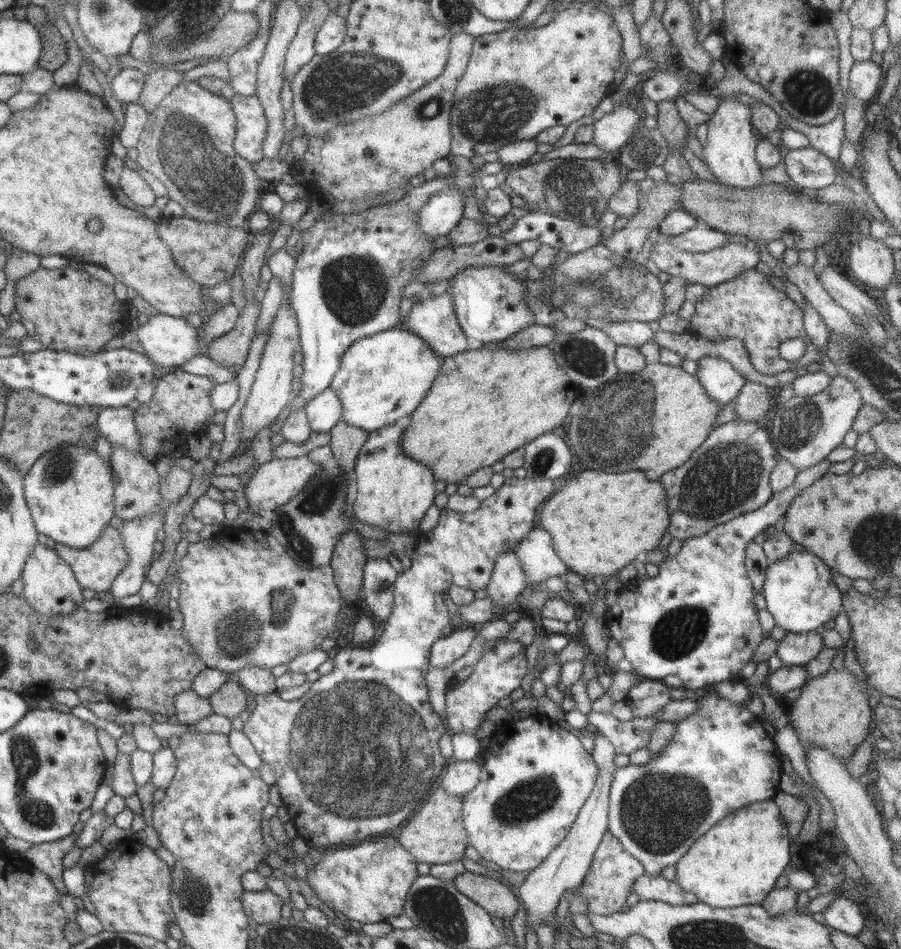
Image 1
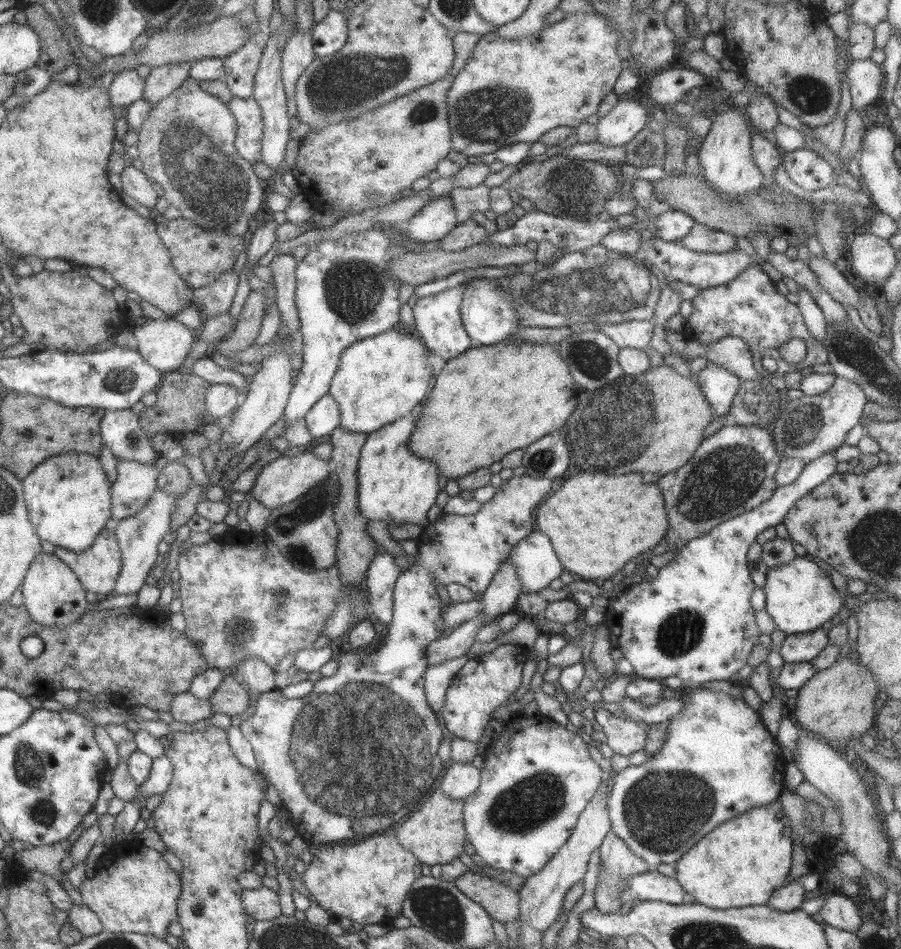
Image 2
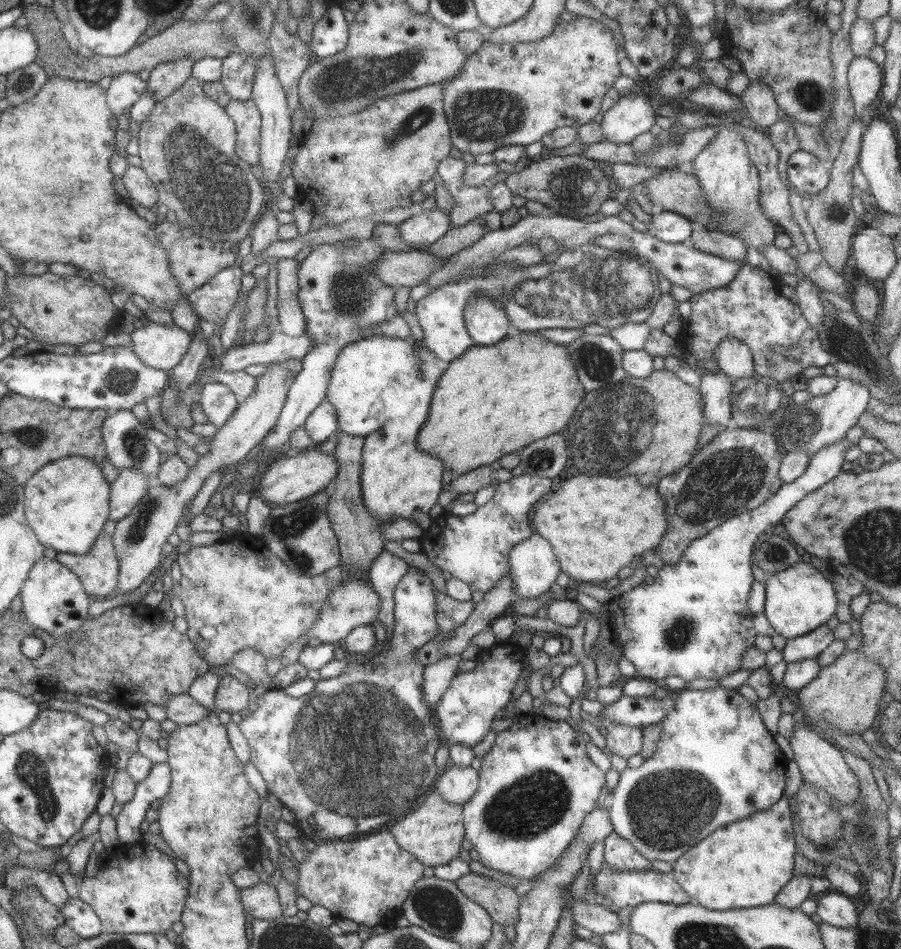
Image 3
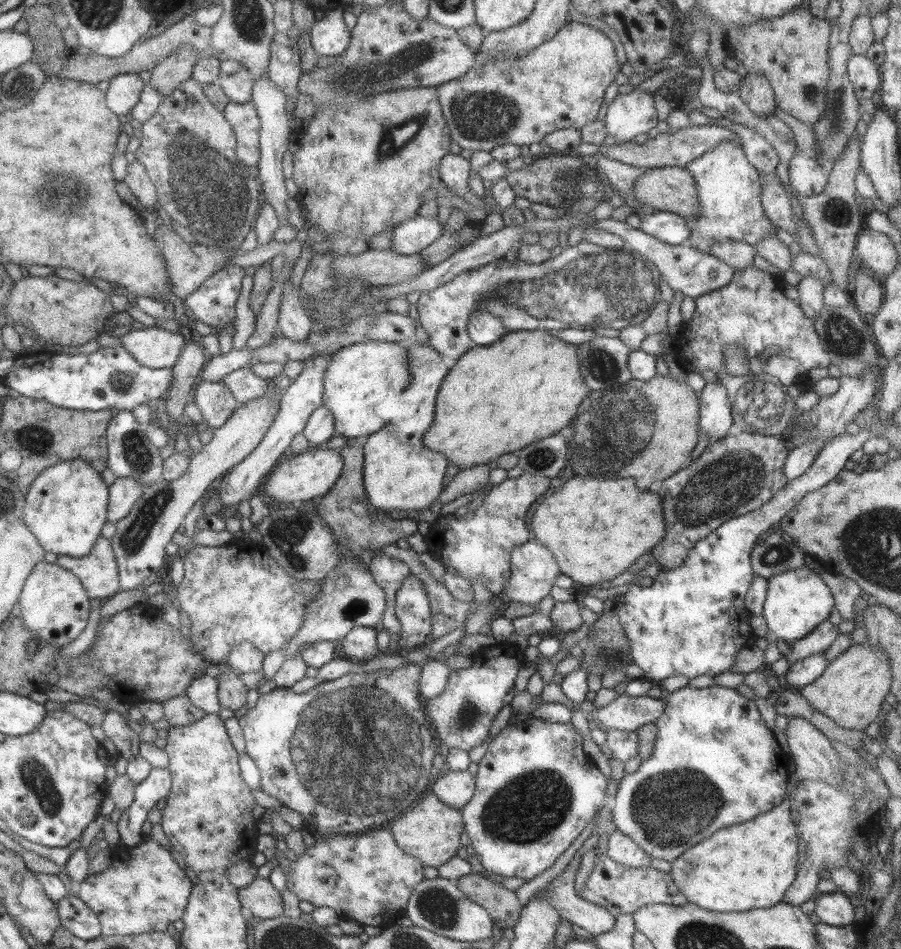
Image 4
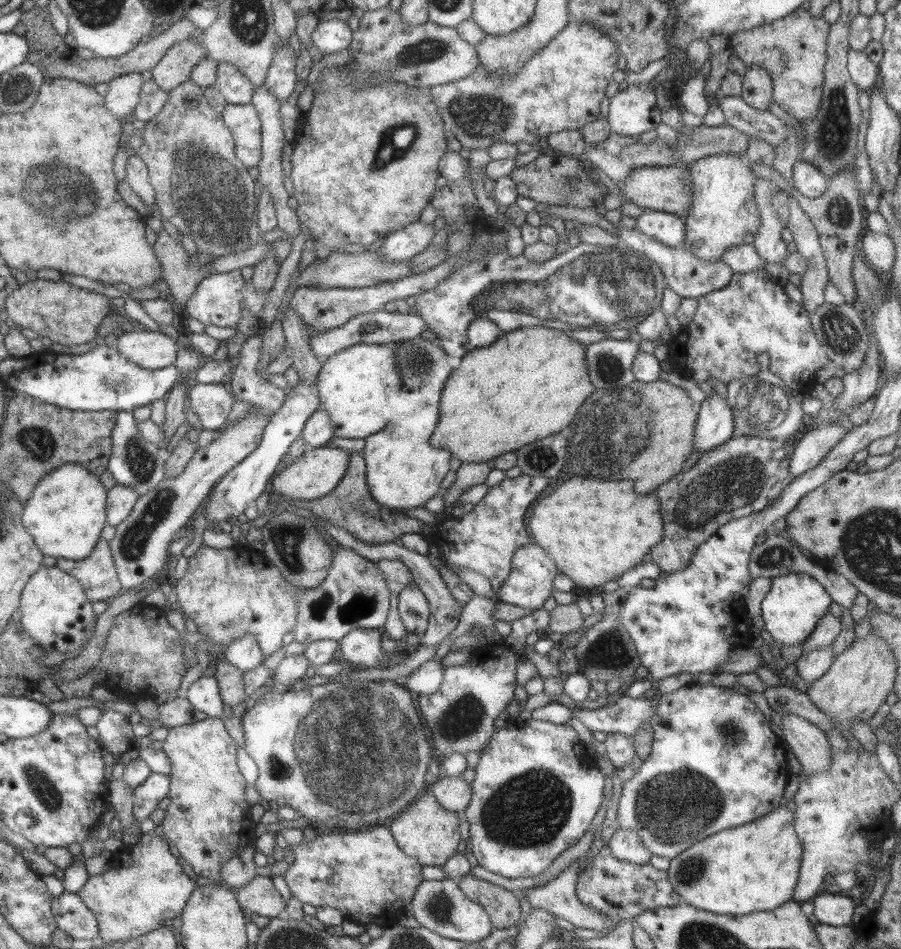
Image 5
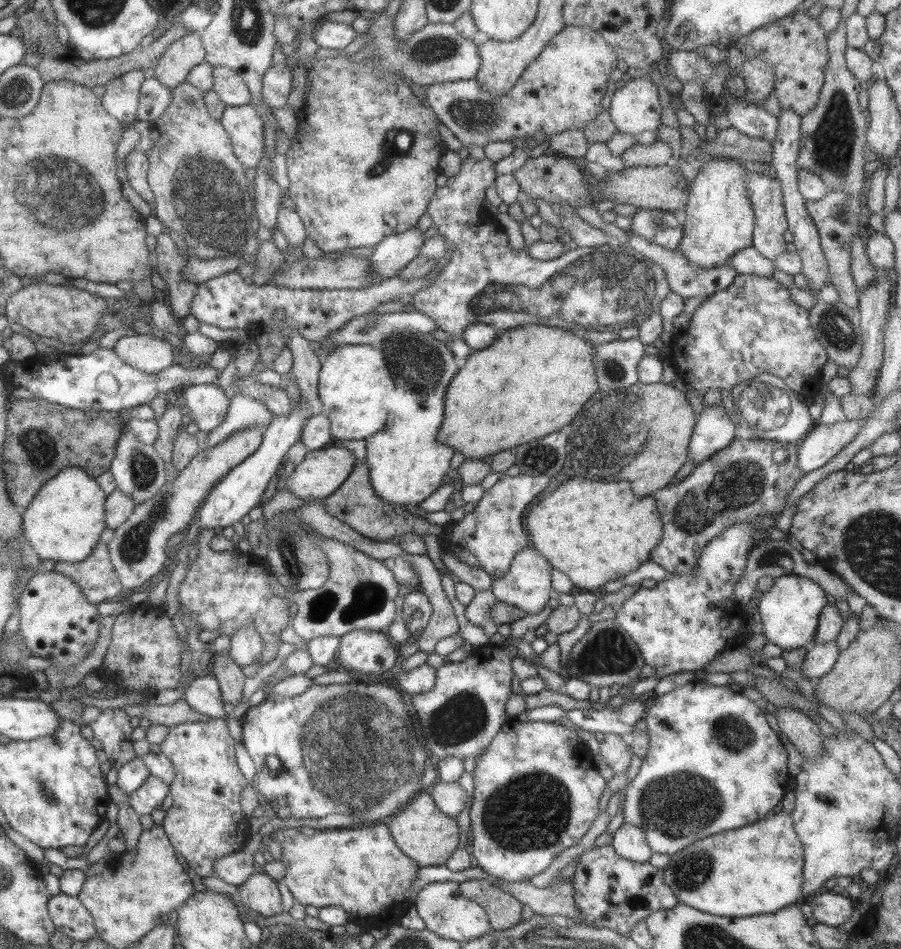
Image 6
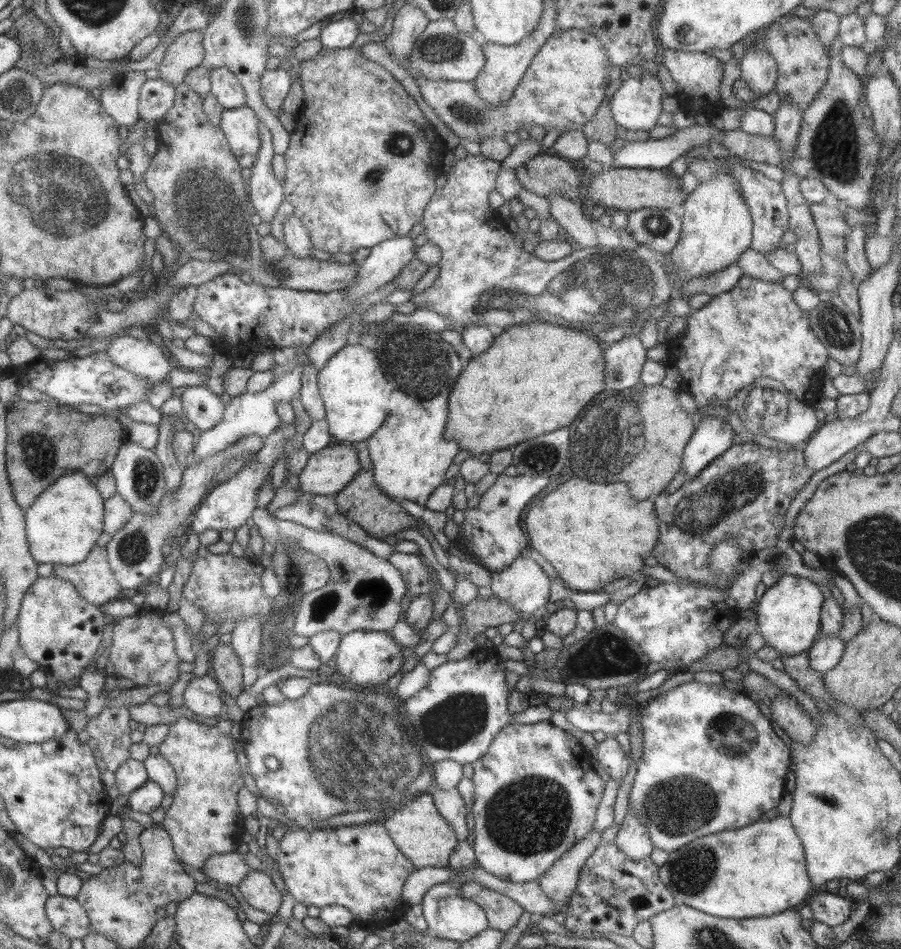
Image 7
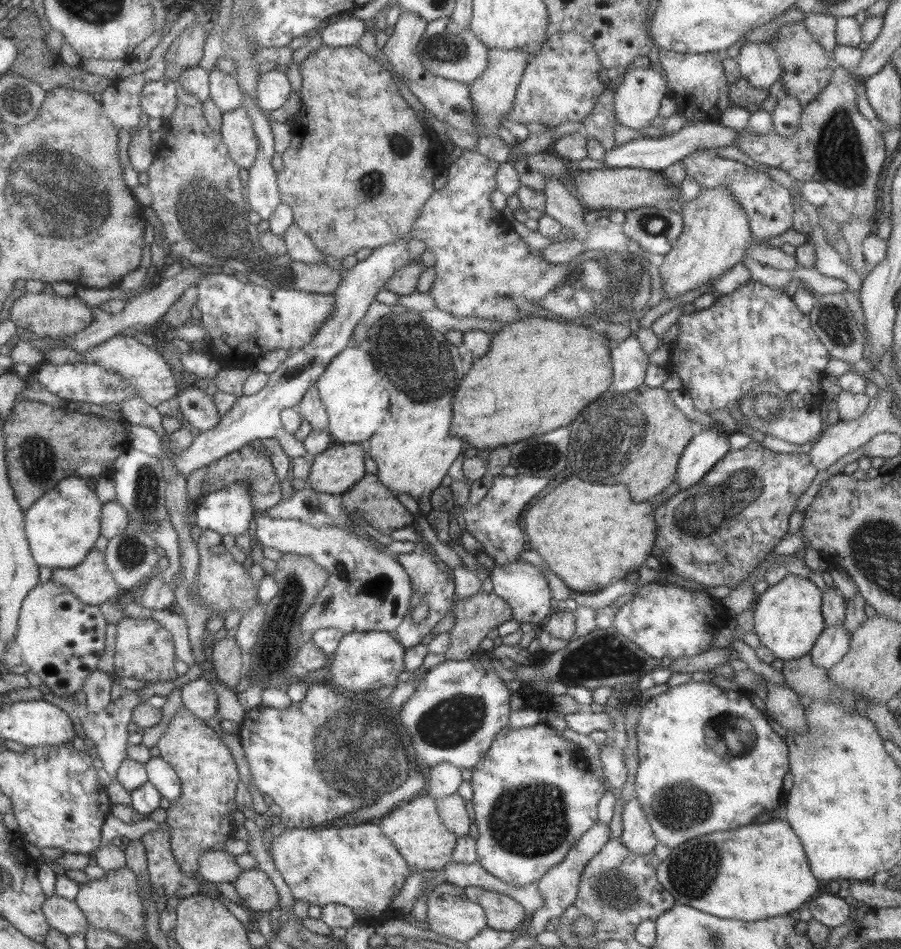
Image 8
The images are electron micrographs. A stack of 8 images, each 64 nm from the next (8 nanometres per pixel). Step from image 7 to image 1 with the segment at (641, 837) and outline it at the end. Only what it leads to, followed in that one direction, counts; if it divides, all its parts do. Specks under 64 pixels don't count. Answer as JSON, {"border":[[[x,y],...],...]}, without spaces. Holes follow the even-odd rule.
{"border":[[[607,830],[598,848],[593,854],[591,868],[578,887],[577,895],[583,896],[587,901],[587,914],[607,916],[619,912],[626,903],[627,895],[631,892],[634,881],[644,874],[643,866],[623,851],[619,841]]]}

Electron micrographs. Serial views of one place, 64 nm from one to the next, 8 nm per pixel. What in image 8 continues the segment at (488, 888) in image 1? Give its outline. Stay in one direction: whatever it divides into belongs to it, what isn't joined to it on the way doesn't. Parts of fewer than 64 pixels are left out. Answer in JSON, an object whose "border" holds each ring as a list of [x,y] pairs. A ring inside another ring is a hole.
{"border":[[[466,887],[466,898],[483,908],[486,926],[495,930],[513,931],[523,920],[528,919],[526,911],[510,898],[498,892],[485,891],[478,887]]]}

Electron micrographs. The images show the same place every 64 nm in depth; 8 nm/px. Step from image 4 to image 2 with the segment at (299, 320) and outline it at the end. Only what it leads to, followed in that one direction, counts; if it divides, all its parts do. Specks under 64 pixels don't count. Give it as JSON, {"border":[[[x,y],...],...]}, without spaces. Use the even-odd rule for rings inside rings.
{"border":[[[276,254],[265,269],[272,273],[272,282],[276,287],[275,306],[280,312],[283,326],[287,326],[291,332],[298,335],[299,319],[294,301],[295,266],[296,261],[292,255]]]}

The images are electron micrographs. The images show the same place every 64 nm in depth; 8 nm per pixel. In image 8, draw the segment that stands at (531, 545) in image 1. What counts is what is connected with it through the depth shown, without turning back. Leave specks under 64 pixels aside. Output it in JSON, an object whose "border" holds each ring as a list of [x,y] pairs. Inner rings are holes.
{"border":[[[518,560],[503,565],[494,564],[489,578],[492,582],[492,591],[511,608],[515,622],[532,622],[537,625],[548,616],[552,601],[551,593],[547,580],[537,566]]]}

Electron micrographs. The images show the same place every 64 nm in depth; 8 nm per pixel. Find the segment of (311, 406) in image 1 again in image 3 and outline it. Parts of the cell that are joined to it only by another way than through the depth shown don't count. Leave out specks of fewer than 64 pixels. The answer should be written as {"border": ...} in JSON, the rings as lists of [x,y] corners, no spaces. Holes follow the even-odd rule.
{"border":[[[326,400],[321,402],[309,416],[302,427],[314,446],[327,441],[329,436],[337,432],[337,420],[335,410]]]}

